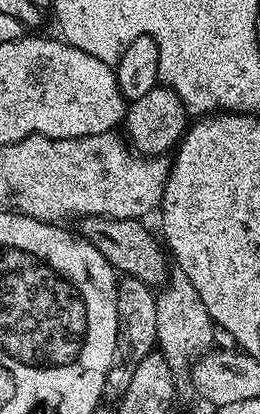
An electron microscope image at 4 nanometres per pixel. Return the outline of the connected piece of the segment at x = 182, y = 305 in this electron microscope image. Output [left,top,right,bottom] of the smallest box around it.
[156,270,214,370]

